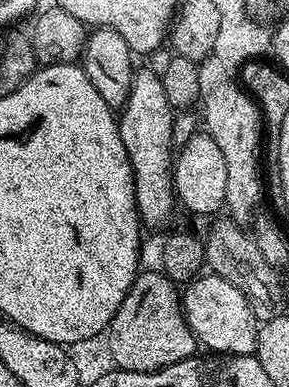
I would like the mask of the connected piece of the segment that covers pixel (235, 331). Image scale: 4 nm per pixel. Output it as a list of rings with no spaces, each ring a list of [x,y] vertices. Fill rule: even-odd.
[[[205,272],[194,281],[187,282],[182,293],[184,318],[194,331],[197,342],[204,345],[205,350],[216,355],[231,355],[233,357],[246,357],[256,352],[256,330],[258,322],[256,316],[250,311],[250,303],[234,287],[234,283],[226,283],[217,273]]]

